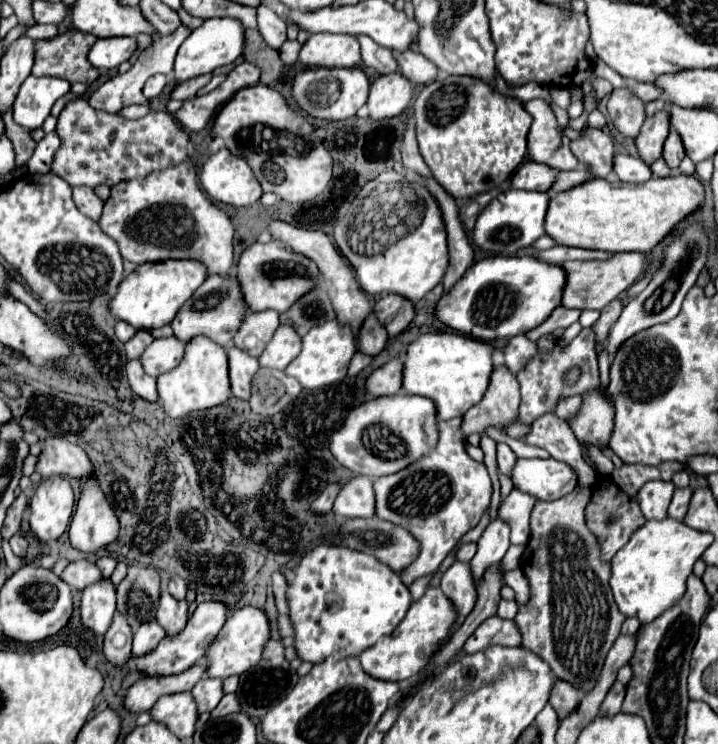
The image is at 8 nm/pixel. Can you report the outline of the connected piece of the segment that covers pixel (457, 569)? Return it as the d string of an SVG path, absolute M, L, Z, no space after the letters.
M454 562L442 576L440 588L454 604L456 622L452 630L456 630L466 620L466 616L472 612L474 602L476 602L476 588L470 580L470 566L462 562Z

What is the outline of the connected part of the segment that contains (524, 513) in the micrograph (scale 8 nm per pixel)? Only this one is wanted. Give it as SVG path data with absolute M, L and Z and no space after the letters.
M516 486L512 492L502 500L498 508L498 518L510 526L510 544L526 546L530 540L530 514L536 504L536 498L528 492L518 490Z

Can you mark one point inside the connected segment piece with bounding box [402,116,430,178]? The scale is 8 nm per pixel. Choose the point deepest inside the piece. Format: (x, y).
(412, 159)

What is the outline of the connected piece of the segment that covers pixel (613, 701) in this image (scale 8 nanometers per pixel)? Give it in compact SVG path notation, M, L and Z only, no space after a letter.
M616 682L614 688L610 688L610 692L608 692L608 696L606 696L606 700L604 700L602 708L600 708L600 714L614 714L614 712L618 712L622 708L622 702L624 702L624 690L626 690L626 686Z

